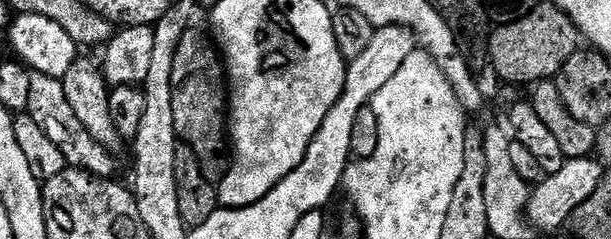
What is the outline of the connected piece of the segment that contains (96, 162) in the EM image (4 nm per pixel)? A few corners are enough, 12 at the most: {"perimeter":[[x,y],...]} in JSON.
{"perimeter":[[30,71],[26,113],[66,165],[116,177],[113,154],[75,118],[60,79]]}

